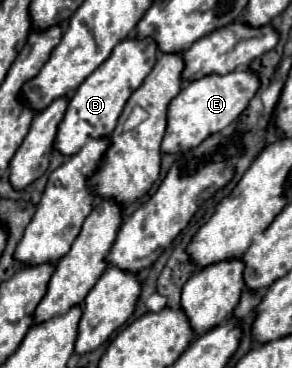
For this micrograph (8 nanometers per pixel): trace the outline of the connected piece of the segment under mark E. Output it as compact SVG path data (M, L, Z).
M252 69L246 71L232 71L226 75L210 73L198 81L188 83L180 95L168 107L168 127L162 141L162 151L176 153L182 149L198 147L210 133L218 133L236 121L250 99L258 93L260 79L258 73Z

